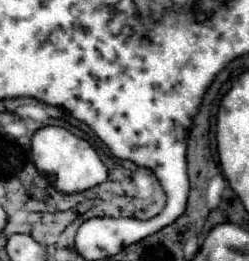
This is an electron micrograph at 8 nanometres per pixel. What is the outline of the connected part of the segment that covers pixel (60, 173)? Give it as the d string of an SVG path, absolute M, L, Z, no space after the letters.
M41 127L31 137L31 153L37 171L49 179L49 183L61 193L81 193L101 185L107 179L107 167L93 151L93 147L61 127Z

